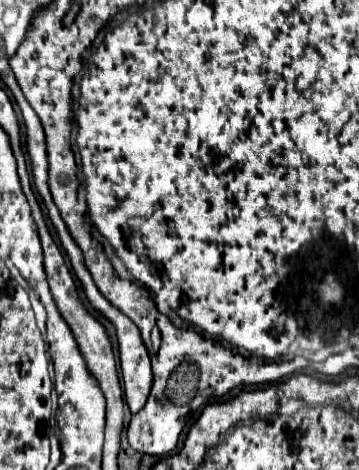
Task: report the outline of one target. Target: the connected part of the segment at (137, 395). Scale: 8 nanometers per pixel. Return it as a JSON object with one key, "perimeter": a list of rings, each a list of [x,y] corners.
{"perimeter":[[[68,253],[70,257],[70,263],[74,267],[74,273],[78,275],[78,279],[82,281],[84,285],[84,291],[90,299],[90,303],[104,315],[108,317],[114,325],[116,325],[116,333],[118,333],[118,349],[120,349],[120,363],[122,363],[122,379],[124,379],[124,397],[126,397],[126,403],[130,407],[132,413],[138,413],[144,405],[146,405],[146,399],[150,395],[150,389],[152,389],[152,381],[154,381],[154,375],[152,375],[152,363],[150,363],[150,355],[146,351],[146,345],[140,337],[140,331],[136,329],[136,325],[124,315],[120,313],[118,307],[114,307],[112,303],[108,303],[108,299],[98,291],[98,287],[94,285],[92,281],[92,275],[84,263],[84,255],[82,253]]]}

